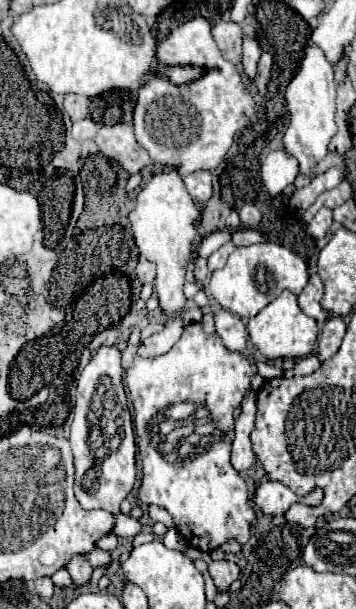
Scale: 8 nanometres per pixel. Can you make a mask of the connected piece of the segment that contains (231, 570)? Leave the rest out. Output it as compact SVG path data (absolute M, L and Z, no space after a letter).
M211 561L209 575L213 577L217 591L229 591L231 583L239 577L239 567L231 561Z

